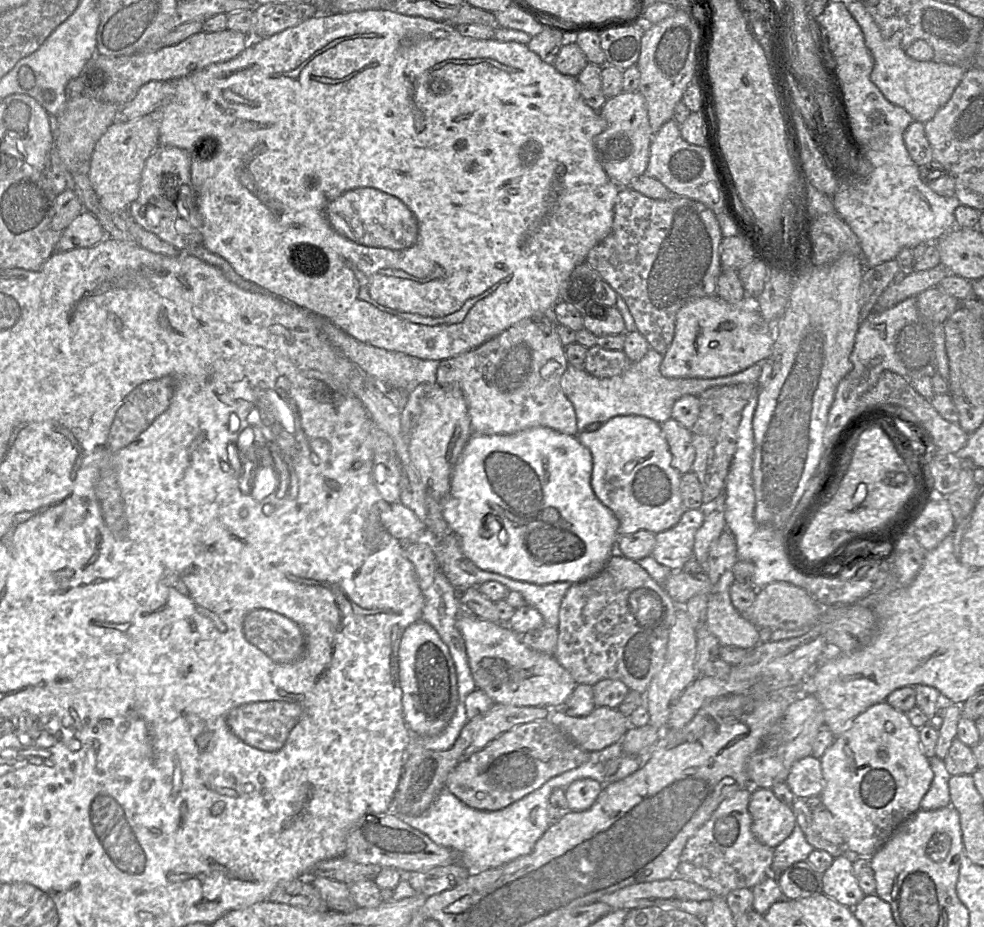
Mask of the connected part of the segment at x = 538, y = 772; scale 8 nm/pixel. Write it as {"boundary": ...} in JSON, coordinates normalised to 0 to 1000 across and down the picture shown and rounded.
{"boundary":[[[557,777],[532,780],[465,824],[456,834],[452,849],[479,872],[504,875],[544,853],[563,837],[595,823],[599,813]]]}

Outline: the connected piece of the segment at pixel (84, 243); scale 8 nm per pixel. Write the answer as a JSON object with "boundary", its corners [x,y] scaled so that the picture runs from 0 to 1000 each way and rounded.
{"boundary":[[[84,227],[62,251],[57,271],[67,272],[78,268],[93,266],[109,256],[101,238]]]}

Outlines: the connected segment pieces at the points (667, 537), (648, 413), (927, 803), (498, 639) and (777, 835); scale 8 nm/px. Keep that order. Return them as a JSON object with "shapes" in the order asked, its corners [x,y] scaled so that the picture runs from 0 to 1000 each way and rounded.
{"shapes":[[[[713,549],[697,550],[683,570],[666,576],[667,585],[662,601],[682,615],[693,615],[704,600],[707,574],[715,563]]],[[[661,374],[655,384],[642,392],[632,405],[613,409],[598,403],[592,396],[576,395],[570,408],[570,417],[582,437],[587,466],[596,465],[599,457],[615,456],[627,449],[653,449],[673,457],[682,451],[683,439],[693,427],[710,427],[723,417],[769,414],[774,401],[774,395],[766,393],[748,403],[730,408],[678,408],[671,401],[673,388],[674,382]]],[[[949,814],[944,818],[944,822],[949,838],[944,852],[935,866],[936,873],[940,875],[955,873],[966,868],[964,854],[964,839],[966,836],[960,827],[959,820]]],[[[470,657],[463,675],[473,693],[484,742],[491,744],[502,758],[569,764],[586,739],[563,707],[537,698],[515,672],[497,671]]],[[[764,851],[761,877],[763,898],[772,909],[784,915],[802,903],[809,890],[805,869],[791,863],[785,851]]]]}

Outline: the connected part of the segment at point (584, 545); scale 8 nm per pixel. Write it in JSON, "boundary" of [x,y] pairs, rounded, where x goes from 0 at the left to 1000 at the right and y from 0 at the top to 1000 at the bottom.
{"boundary":[[[554,461],[539,462],[514,469],[480,468],[460,504],[457,529],[450,543],[450,558],[457,573],[465,578],[471,598],[489,615],[546,631],[571,627],[587,629],[607,620],[613,614],[619,602],[622,601],[623,588],[629,580],[629,563],[605,535],[601,526],[601,511],[601,488],[587,476],[585,470],[575,469]]]}

